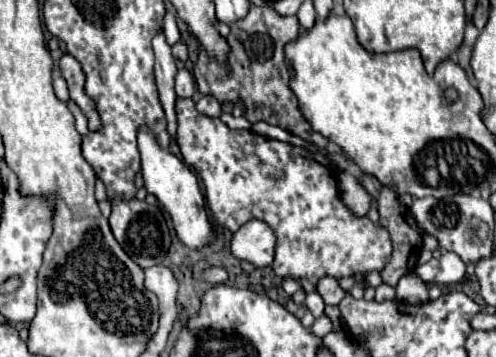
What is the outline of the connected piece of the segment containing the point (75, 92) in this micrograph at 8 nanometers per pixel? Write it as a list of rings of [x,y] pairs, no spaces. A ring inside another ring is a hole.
[[[68,52],[60,58],[58,62],[60,66],[60,74],[68,84],[68,92],[70,98],[82,108],[82,112],[88,116],[88,128],[90,130],[98,130],[100,128],[100,118],[98,112],[94,108],[94,102],[86,96],[84,92],[84,74],[82,74],[82,66],[80,62],[76,62],[76,58],[72,58]]]

